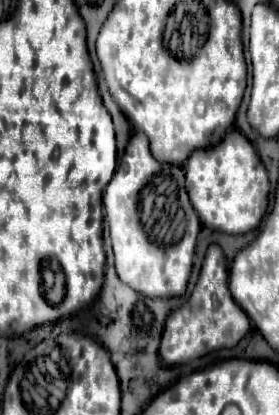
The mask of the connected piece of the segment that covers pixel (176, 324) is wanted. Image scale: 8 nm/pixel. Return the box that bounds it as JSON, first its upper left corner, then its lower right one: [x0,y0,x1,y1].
[159,244,249,366]

